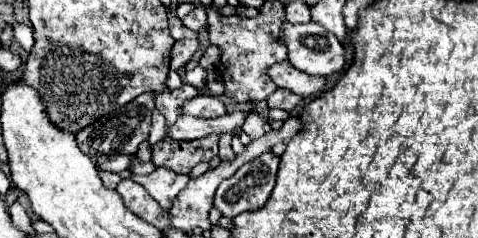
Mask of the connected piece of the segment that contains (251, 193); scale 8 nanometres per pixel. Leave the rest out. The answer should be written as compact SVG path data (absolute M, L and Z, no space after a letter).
M266 152L244 164L234 176L218 186L214 206L226 218L236 218L242 212L262 208L274 188L278 164L280 158L274 152Z

